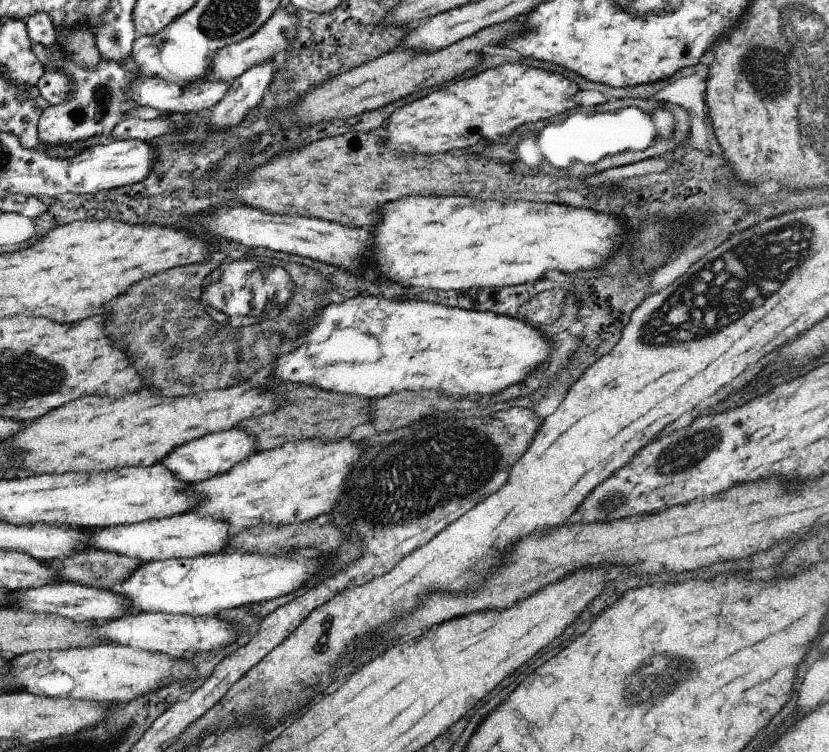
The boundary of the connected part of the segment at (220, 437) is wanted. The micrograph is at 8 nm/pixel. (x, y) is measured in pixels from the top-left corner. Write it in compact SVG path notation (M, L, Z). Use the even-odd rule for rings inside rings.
M232 428L205 435L200 439L174 448L161 463L164 464L178 480L190 484L210 480L210 478L214 478L214 476L218 476L218 474L224 474L224 472L228 472L234 464L244 462L246 458L256 453L258 453L258 451L255 450L255 439L246 435L241 429Z

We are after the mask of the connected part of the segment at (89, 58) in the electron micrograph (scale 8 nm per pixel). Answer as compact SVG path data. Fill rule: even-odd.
M74 24L57 34L58 47L84 70L98 66L100 52L96 48L96 37L86 24Z

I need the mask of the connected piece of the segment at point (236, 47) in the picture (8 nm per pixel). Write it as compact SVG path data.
M280 6L274 12L274 15L270 16L270 19L253 36L219 49L211 61L205 78L208 81L232 83L252 66L265 63L271 59L274 60L276 54L281 50L285 50L287 45L293 41L298 25L297 10L295 12L288 12L288 10Z

